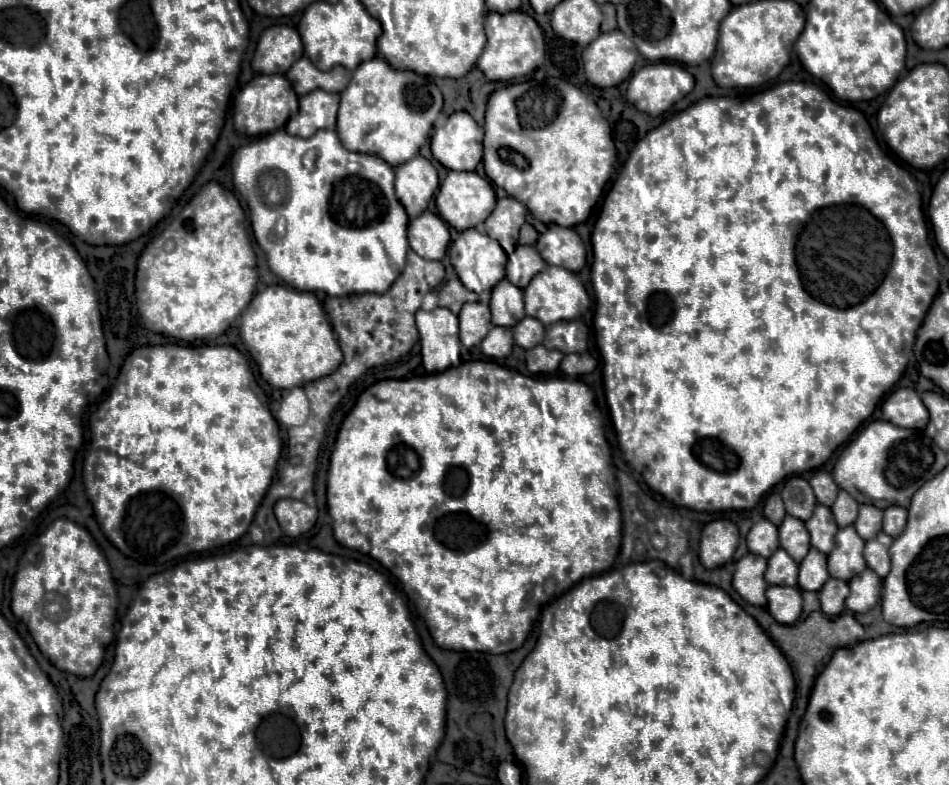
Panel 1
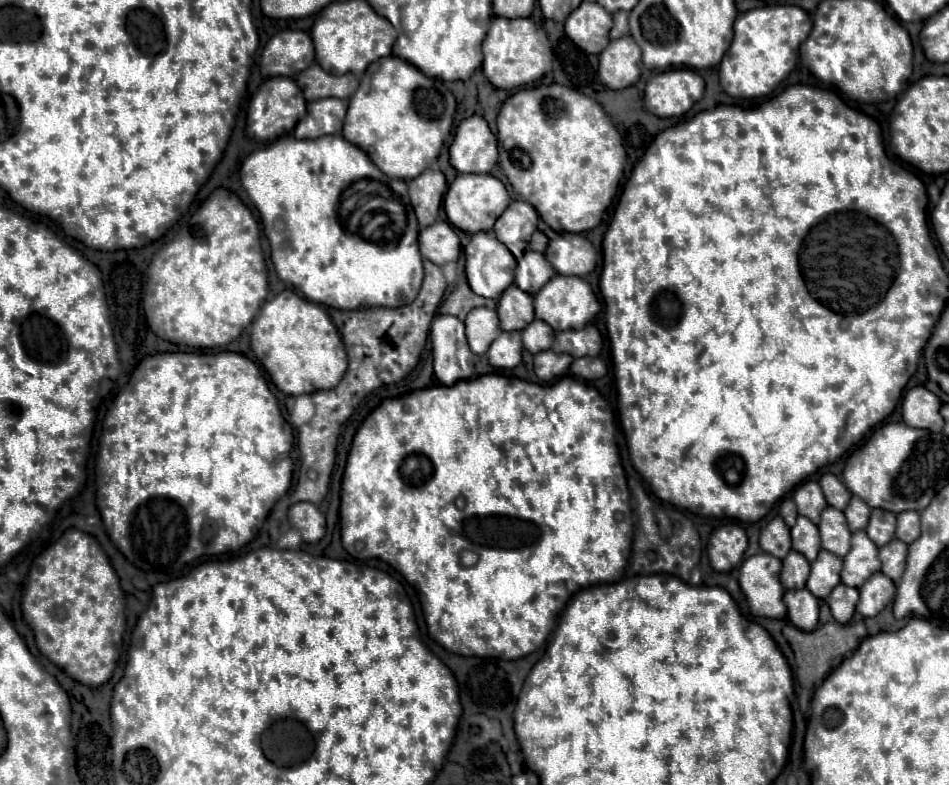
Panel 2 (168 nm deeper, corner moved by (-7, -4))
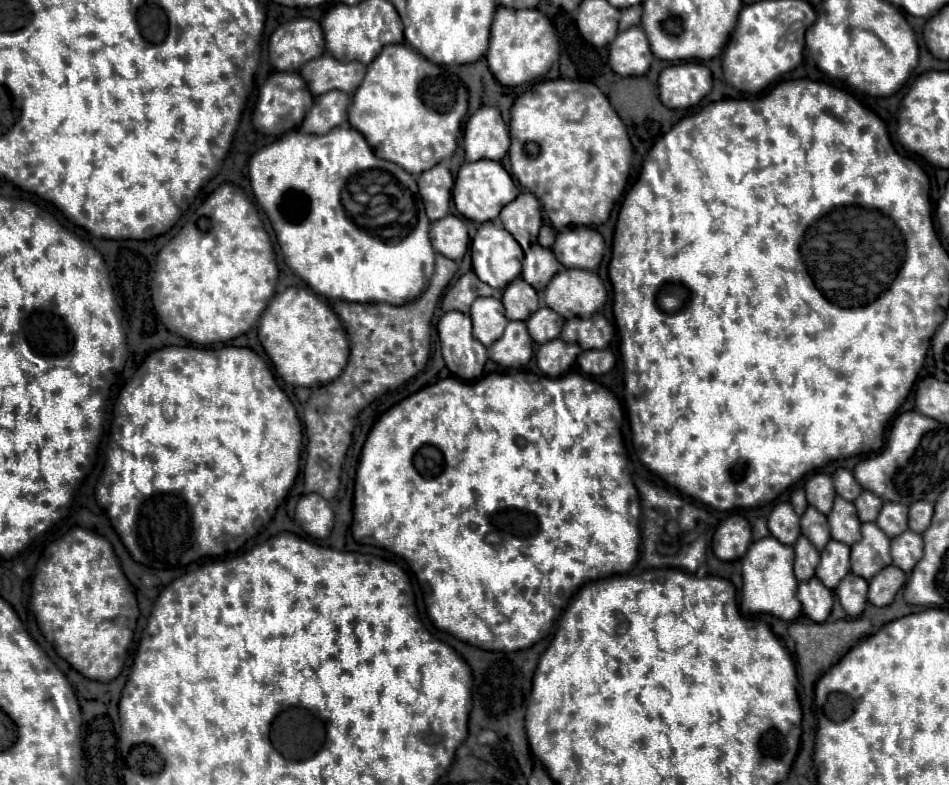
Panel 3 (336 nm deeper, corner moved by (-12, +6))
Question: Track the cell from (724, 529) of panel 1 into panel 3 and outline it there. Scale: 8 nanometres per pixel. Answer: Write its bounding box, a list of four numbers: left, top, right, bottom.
[712,515,750,561]

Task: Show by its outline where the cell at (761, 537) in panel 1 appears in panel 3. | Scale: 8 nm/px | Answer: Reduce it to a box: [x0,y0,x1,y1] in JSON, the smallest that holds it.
[768,503,800,545]

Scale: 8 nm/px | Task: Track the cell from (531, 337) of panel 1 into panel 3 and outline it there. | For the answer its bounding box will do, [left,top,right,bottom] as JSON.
[526,307,564,343]

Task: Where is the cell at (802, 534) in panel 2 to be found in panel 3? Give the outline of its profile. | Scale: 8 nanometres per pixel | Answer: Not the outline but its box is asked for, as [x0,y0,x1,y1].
[802,507,830,551]

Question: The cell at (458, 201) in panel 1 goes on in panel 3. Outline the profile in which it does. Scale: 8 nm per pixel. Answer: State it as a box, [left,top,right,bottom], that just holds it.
[452,161,518,223]

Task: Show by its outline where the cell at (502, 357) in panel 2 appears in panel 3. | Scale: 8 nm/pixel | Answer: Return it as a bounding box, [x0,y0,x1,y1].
[488,321,532,367]

